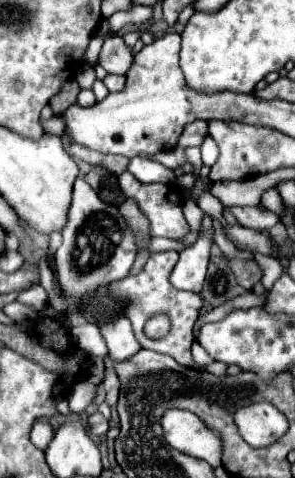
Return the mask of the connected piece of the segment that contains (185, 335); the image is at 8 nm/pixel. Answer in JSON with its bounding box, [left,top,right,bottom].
[111,251,203,369]

